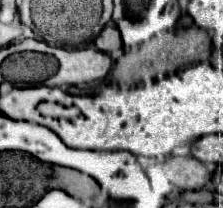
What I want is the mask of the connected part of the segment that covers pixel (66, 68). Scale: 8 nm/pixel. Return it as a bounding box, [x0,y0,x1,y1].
[25,39,113,87]

